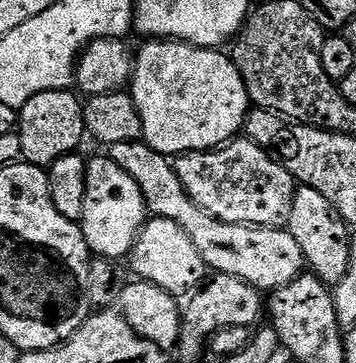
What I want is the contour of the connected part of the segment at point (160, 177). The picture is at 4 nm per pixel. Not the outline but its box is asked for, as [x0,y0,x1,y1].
[107,141,306,293]

